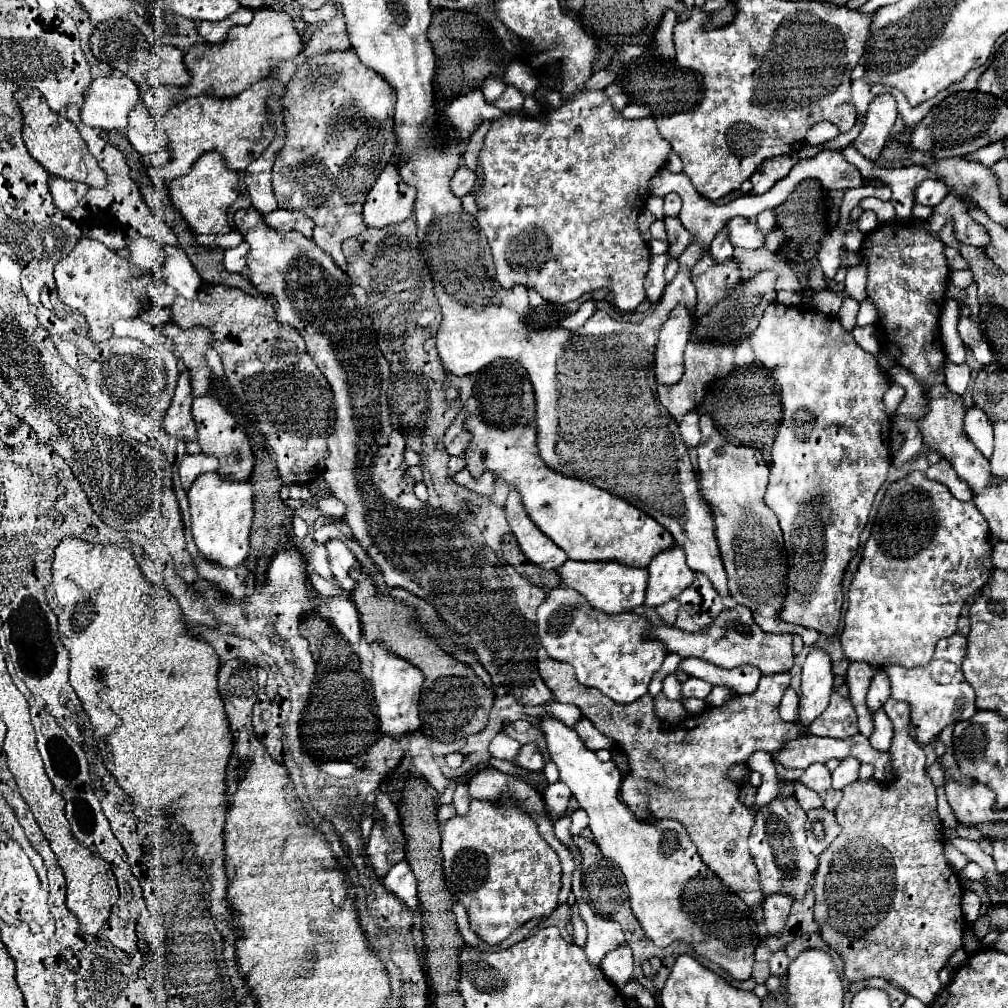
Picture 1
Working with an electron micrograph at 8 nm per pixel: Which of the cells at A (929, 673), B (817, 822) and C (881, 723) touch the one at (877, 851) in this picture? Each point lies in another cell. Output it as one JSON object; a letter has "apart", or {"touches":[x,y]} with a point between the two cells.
{"A":{"touches":[905,703]},"B":{"touches":[836,835]},"C":{"touches":[892,726]}}

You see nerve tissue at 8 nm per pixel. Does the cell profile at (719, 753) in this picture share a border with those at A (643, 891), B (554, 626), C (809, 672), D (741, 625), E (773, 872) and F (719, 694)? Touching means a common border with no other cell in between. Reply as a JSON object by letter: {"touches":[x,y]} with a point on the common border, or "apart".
{"A":{"touches":[690,840]},"B":{"touches":[575,675]},"C":{"touches":[801,723]},"D":{"touches":[774,672]},"E":{"touches":[751,856]},"F":{"touches":[722,703]}}

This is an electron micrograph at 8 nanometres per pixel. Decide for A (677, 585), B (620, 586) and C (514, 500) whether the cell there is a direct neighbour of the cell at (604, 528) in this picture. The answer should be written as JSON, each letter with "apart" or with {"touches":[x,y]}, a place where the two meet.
{"A":{"touches":[657,554]},"B":{"touches":[608,559]},"C":{"touches":[537,526]}}

